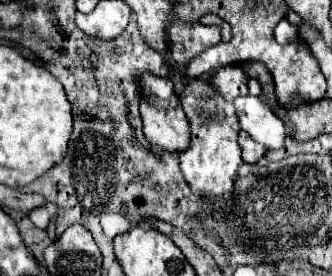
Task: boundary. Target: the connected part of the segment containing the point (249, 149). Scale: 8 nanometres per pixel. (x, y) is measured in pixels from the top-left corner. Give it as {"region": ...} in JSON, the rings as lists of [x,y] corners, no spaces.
{"region":[[[244,130],[240,132],[238,144],[242,148],[242,162],[246,162],[246,164],[256,164],[266,154],[266,148],[262,144],[258,144],[256,140],[252,140]]]}

